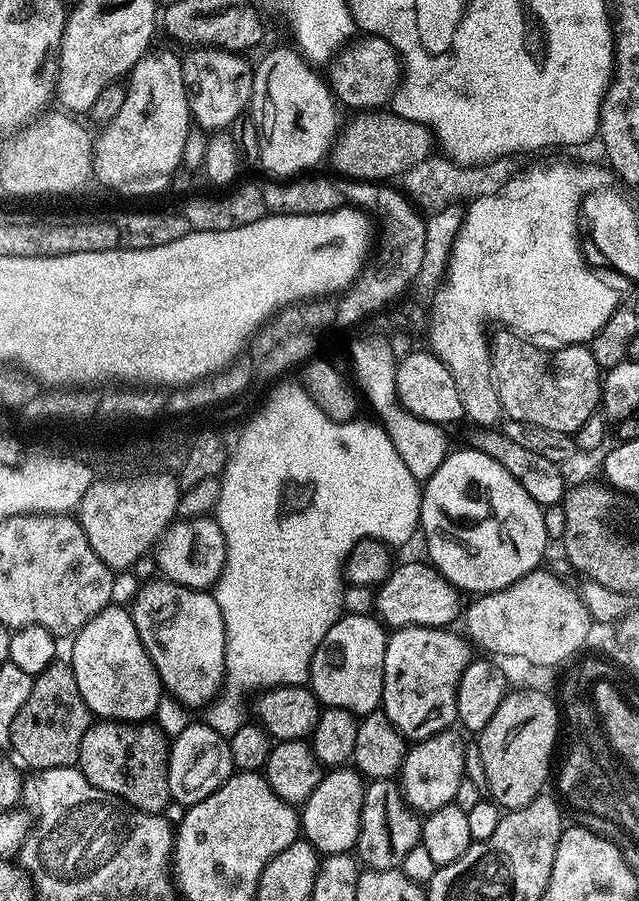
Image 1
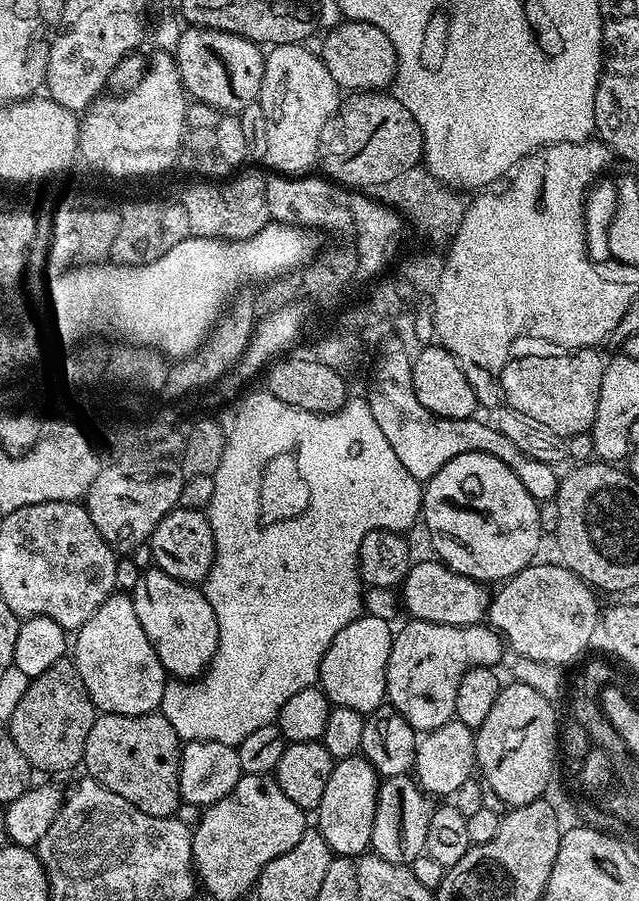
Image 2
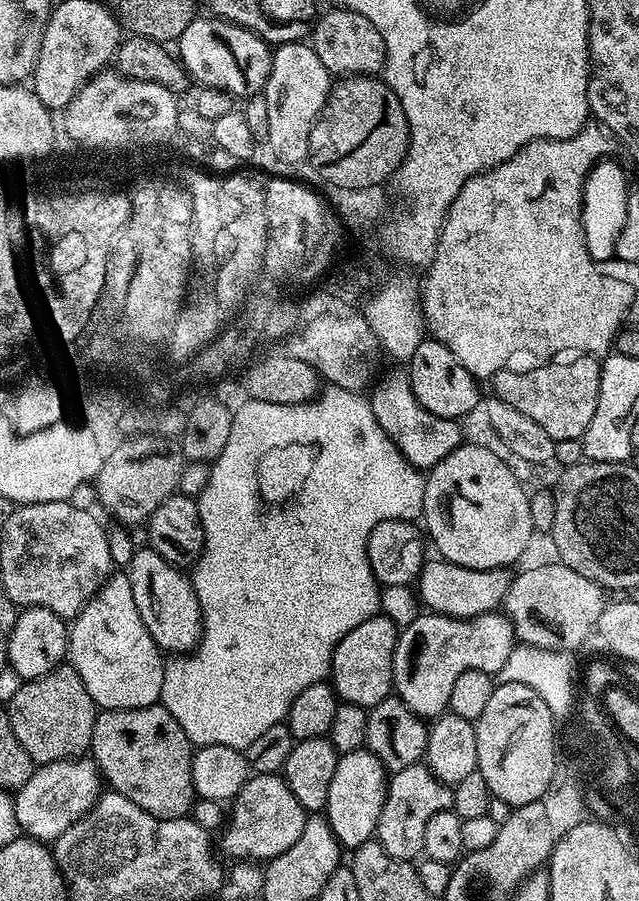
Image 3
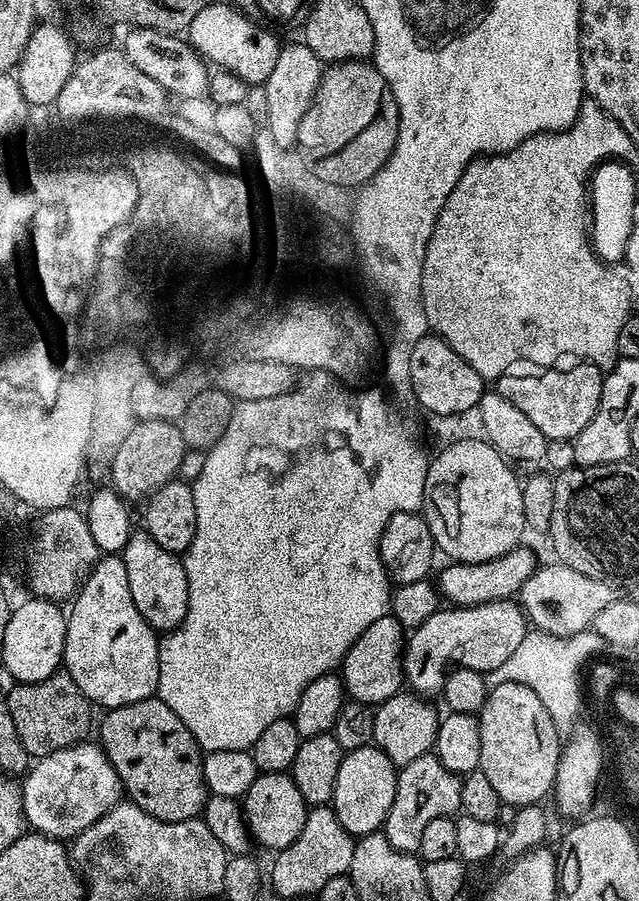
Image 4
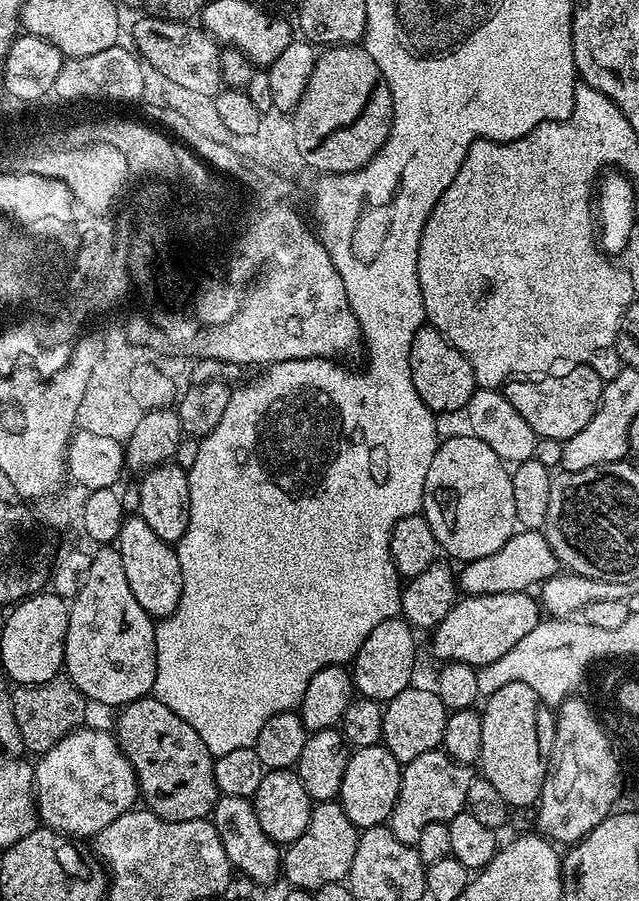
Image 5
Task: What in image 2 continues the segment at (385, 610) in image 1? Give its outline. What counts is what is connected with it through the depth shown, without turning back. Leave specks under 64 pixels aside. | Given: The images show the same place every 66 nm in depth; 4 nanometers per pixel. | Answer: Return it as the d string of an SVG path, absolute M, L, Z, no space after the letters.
M417 559L408 569L402 585L402 608L413 620L429 620L439 624L466 626L479 624L488 613L490 592L481 581L466 578L454 570L450 570L439 559Z

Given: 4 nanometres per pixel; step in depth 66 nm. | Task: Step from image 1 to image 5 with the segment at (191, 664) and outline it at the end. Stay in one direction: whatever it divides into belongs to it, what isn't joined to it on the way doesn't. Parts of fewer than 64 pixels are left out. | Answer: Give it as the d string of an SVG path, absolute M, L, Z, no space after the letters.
M138 514L127 517L122 530L117 534L114 547L120 552L122 567L126 569L126 582L130 585L134 598L138 598L138 606L146 610L153 618L170 615L178 606L178 598L182 594L182 566L178 566L178 554L173 545L167 544Z

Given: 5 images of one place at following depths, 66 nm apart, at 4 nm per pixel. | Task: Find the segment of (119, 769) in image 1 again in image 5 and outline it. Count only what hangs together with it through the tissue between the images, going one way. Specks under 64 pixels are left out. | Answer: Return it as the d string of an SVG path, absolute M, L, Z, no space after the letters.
M152 694L123 705L118 715L120 717L116 720L114 735L134 770L143 807L166 822L190 822L211 817L212 808L218 799L214 778L216 761L214 753L206 750L206 742L198 738L198 730L194 730L194 726L187 722L182 722L182 718L178 718L178 714L170 710L170 706L166 706Z

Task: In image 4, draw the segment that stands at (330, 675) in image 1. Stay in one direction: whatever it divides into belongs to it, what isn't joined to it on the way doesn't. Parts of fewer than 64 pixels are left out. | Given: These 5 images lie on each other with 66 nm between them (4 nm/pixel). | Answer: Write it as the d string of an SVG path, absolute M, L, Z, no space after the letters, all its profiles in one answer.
M391 614L378 618L362 634L358 634L358 642L350 646L344 655L342 679L345 693L359 704L375 706L386 702L394 693L401 691L404 679L404 646L406 629Z

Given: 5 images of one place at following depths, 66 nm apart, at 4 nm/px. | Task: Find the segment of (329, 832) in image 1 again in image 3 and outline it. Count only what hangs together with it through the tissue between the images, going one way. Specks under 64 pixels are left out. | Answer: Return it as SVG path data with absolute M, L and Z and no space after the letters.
M367 747L343 753L337 759L324 812L330 822L330 830L334 830L338 842L345 849L354 850L362 846L362 842L375 837L378 818L386 802L389 775L388 769L378 762L376 755Z

